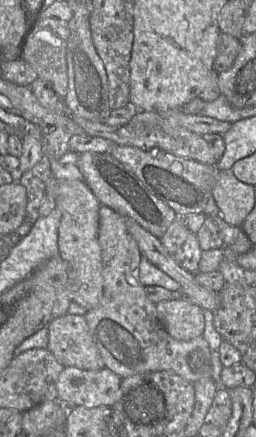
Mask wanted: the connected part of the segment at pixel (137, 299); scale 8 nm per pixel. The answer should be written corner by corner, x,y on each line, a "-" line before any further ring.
100,206
98,241
103,266
103,294
98,305
88,310
84,316
105,368
121,378
147,372
167,371
179,375
192,384
201,379
212,379
211,350
205,338
198,336
189,341
179,341
172,338
161,324
156,304
148,299
146,287
140,281
142,254
137,242
127,230
125,219
125,216
112,208

